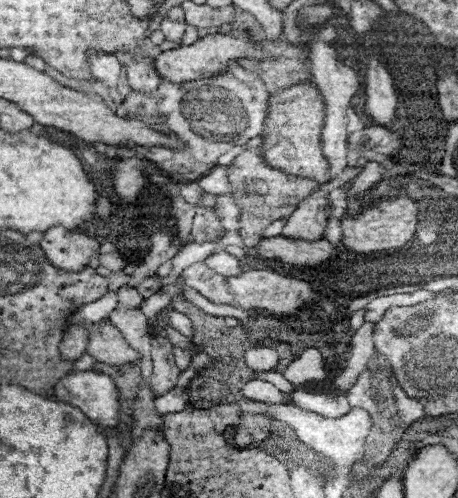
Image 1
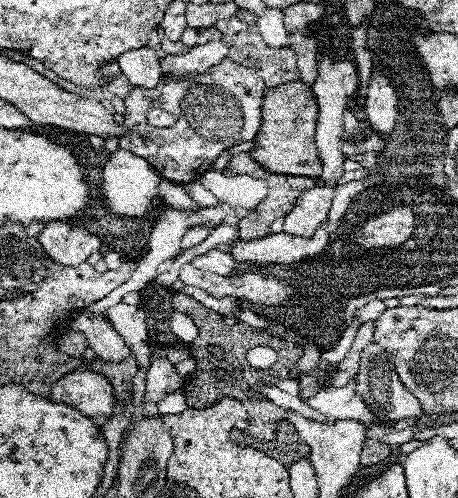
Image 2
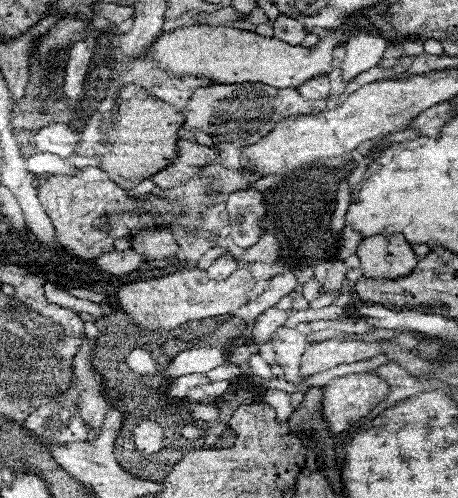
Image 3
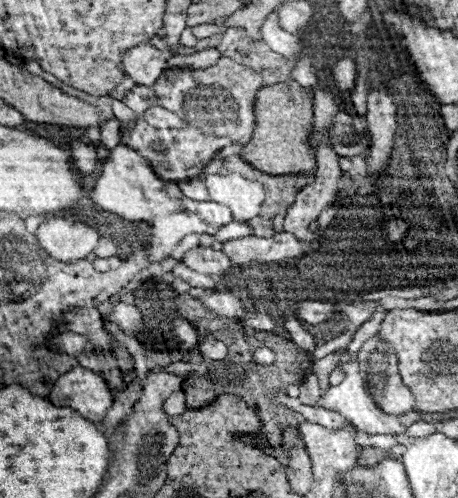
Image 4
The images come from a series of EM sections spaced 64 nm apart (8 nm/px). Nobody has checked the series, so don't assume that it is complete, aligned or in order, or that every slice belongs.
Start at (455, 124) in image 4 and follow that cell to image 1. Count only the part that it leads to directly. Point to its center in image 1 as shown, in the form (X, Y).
(451, 95)

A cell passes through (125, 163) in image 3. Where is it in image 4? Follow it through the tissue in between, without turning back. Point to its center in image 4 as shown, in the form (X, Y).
(285, 112)

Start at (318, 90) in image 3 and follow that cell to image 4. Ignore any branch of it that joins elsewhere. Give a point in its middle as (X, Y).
(144, 63)

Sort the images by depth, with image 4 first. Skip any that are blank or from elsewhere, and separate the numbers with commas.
4, 2, 1, 3

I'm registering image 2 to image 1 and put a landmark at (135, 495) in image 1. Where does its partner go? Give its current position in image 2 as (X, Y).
(135, 495)

